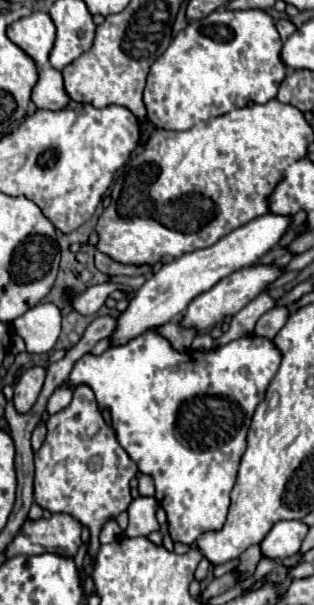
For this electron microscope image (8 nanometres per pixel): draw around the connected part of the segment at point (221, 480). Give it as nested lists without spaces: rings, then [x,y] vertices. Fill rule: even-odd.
[[[147,331],[123,347],[107,349],[103,355],[103,359],[101,355],[85,355],[79,359],[67,383],[73,387],[87,383],[95,391],[99,407],[111,411],[111,425],[121,447],[137,463],[139,471],[151,475],[155,481],[155,499],[159,499],[167,513],[167,529],[173,543],[193,545],[203,533],[219,531],[231,505],[231,489],[237,481],[239,461],[247,447],[245,439],[251,417],[279,369],[279,351],[275,351],[275,345],[269,339],[251,335],[213,351],[177,353],[159,333]],[[199,401],[205,401],[213,423],[211,417],[205,421]]]

